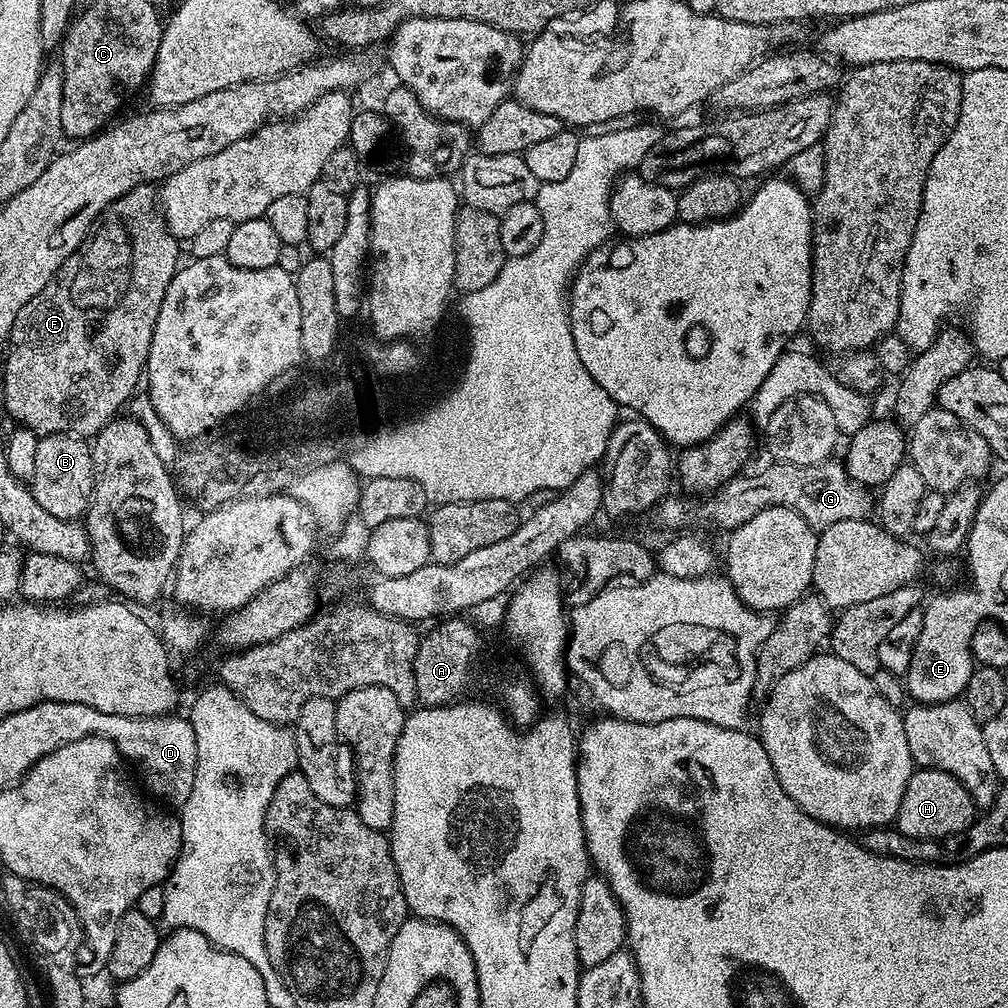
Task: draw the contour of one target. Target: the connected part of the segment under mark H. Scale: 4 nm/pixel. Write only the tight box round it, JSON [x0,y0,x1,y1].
[894,767,978,840]

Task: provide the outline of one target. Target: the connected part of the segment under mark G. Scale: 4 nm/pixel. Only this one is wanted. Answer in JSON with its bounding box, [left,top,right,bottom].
[654,458,874,530]

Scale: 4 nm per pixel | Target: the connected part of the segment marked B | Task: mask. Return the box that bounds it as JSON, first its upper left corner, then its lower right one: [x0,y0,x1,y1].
[30,433,96,522]

